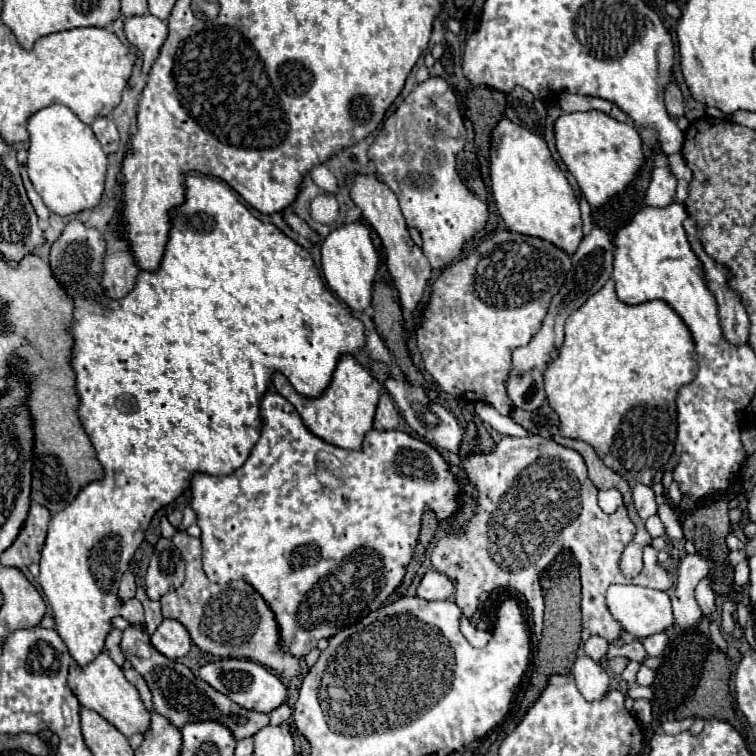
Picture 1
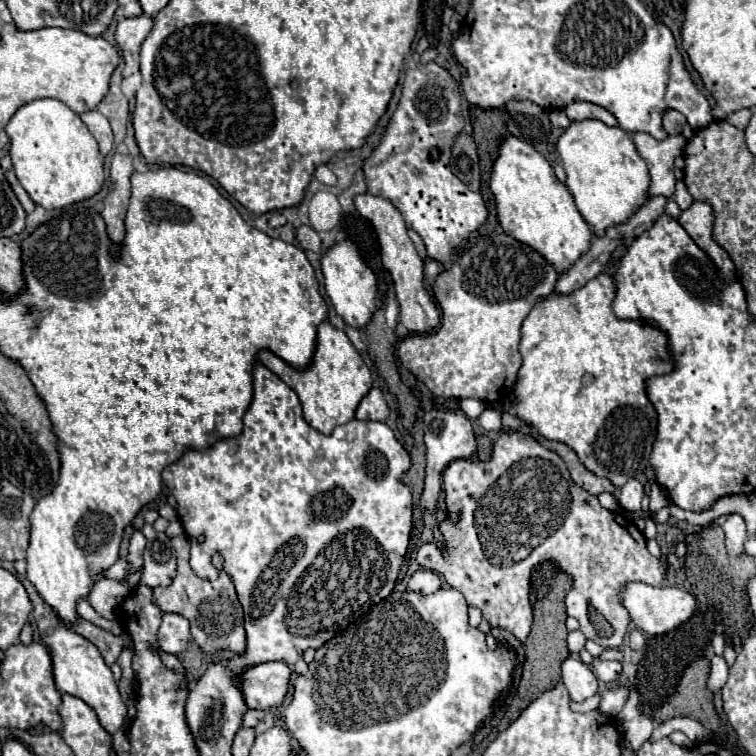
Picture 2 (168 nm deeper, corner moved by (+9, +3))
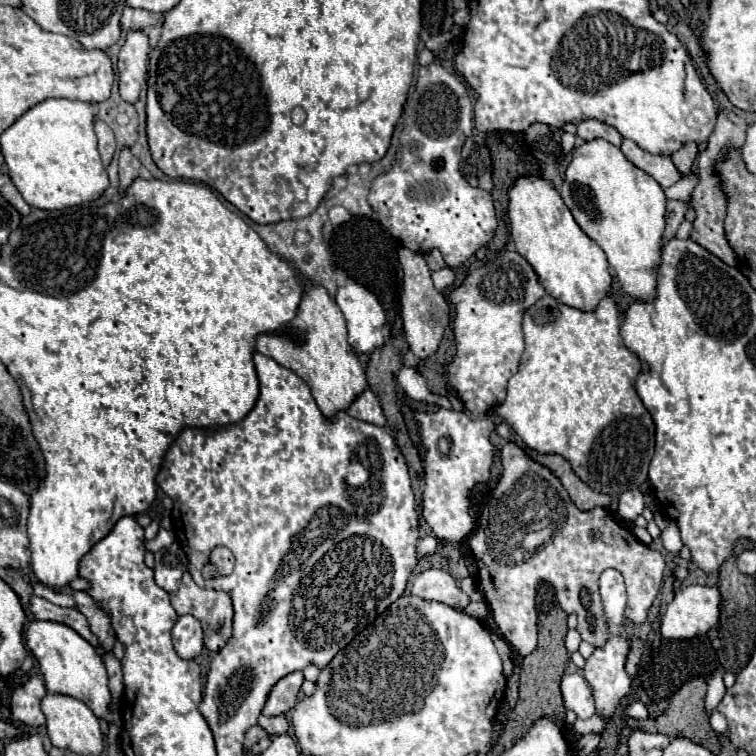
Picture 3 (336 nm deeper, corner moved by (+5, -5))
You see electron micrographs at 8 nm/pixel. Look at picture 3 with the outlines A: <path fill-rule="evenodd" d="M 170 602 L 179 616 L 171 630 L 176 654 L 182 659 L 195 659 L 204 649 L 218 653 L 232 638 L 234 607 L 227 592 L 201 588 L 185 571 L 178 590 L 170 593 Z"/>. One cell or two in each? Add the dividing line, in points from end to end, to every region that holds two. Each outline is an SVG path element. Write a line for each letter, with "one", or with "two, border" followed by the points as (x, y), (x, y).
A: two, border (179, 616), (182, 614), (192, 615), (199, 622), (202, 630), (202, 646), (204, 648)

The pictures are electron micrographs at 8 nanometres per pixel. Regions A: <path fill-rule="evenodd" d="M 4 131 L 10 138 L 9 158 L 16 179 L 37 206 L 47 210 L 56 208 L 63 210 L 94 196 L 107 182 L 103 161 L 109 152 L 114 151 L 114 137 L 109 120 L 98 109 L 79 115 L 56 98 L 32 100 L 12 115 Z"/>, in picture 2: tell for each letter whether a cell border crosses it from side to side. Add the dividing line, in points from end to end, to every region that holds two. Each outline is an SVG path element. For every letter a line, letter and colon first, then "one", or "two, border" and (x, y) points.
A: two, border (80, 115), (81, 121), (90, 132), (98, 145), (99, 152), (104, 157)

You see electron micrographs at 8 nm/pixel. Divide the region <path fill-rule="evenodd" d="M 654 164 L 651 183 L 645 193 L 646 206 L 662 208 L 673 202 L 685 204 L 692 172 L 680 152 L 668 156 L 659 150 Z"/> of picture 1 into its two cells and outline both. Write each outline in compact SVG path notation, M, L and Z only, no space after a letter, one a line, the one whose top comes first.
M661 150L655 154L654 164L651 183L645 193L645 203L651 207L668 207L675 202L677 179L669 171L668 155Z
M680 152L668 156L668 168L671 175L677 179L675 202L685 204L688 197L689 183L692 178L691 169L689 169Z

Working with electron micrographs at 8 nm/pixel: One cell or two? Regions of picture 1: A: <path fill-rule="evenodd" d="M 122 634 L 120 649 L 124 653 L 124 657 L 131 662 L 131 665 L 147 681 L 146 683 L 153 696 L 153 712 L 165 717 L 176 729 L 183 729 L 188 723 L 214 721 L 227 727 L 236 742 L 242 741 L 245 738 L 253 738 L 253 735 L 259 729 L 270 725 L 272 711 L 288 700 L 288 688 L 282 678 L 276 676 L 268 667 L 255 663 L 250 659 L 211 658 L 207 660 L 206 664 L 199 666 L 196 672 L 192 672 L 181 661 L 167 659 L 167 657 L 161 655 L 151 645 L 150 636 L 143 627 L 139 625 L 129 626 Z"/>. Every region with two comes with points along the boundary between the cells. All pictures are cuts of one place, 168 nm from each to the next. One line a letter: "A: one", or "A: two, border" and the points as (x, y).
A: two, border (196, 672), (202, 680), (244, 708), (269, 714)

